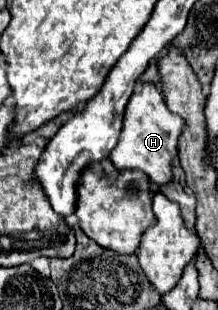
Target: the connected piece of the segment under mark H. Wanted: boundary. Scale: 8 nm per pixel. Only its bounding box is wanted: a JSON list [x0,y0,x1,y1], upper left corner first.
[110,83,184,185]

